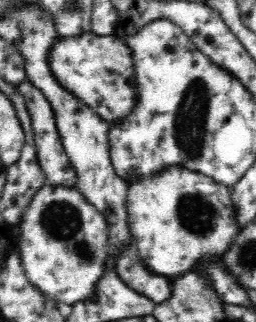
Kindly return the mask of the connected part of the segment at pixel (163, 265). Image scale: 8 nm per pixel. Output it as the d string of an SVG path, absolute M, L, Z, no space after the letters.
M169 167L155 178L144 178L128 189L128 231L137 242L137 253L145 267L153 274L169 278L199 268L207 258L219 257L229 251L239 231L239 220L234 211L231 189L219 185L209 176L183 169Z

